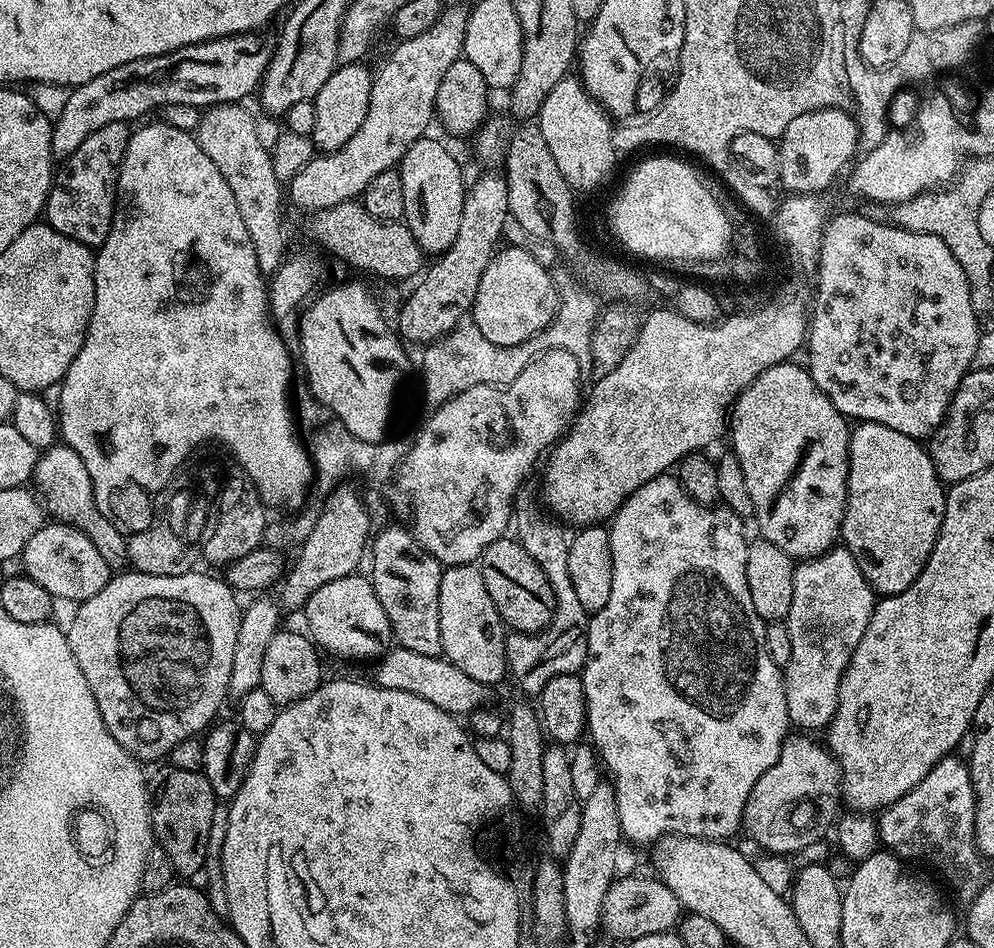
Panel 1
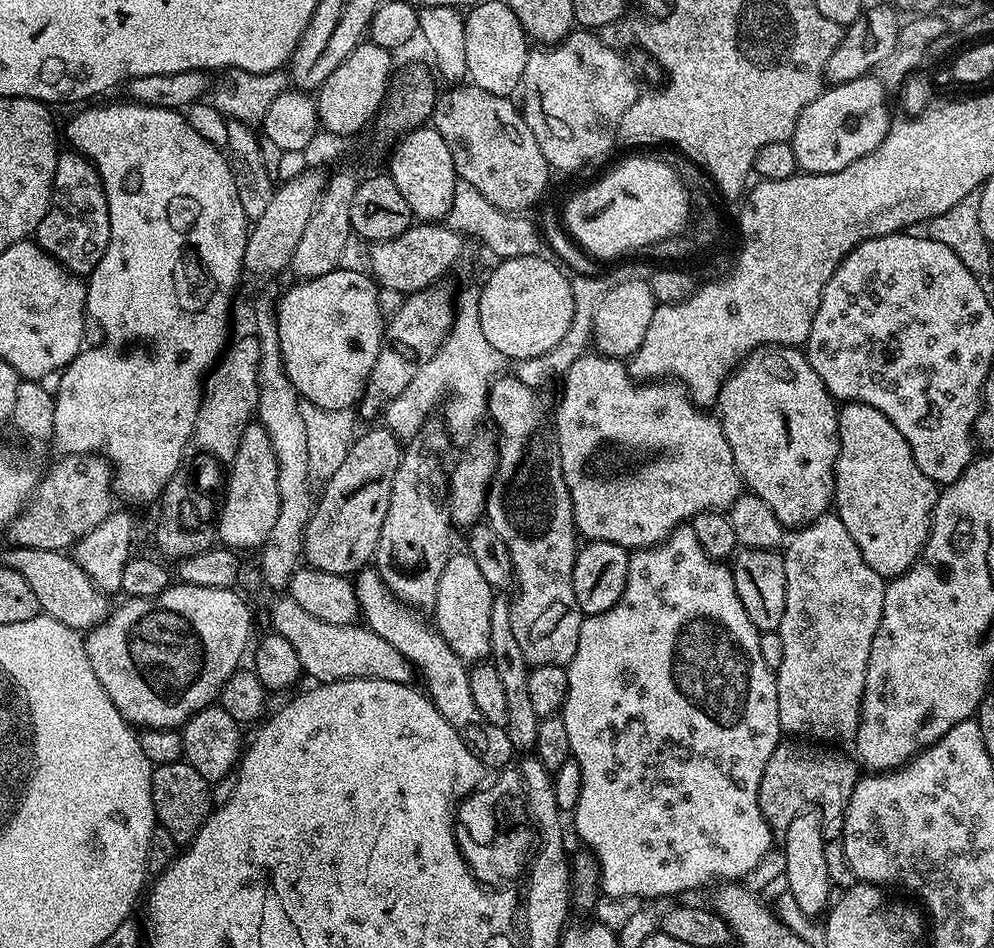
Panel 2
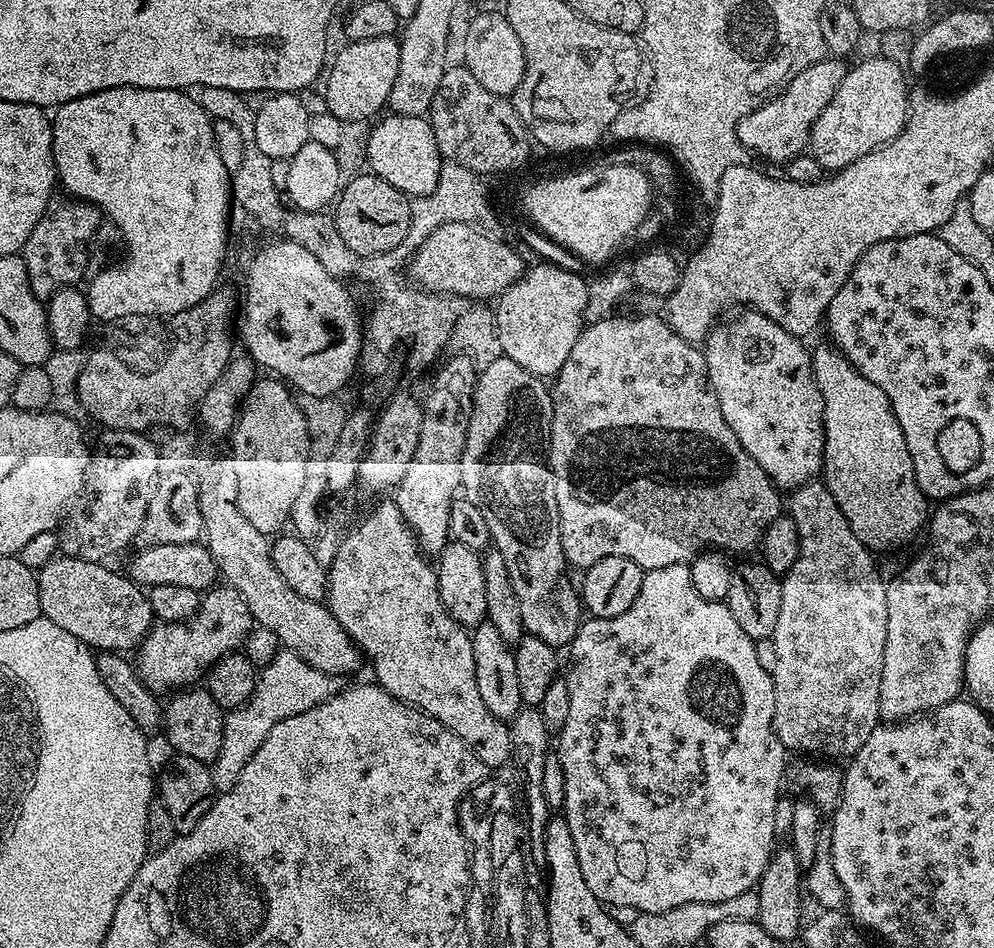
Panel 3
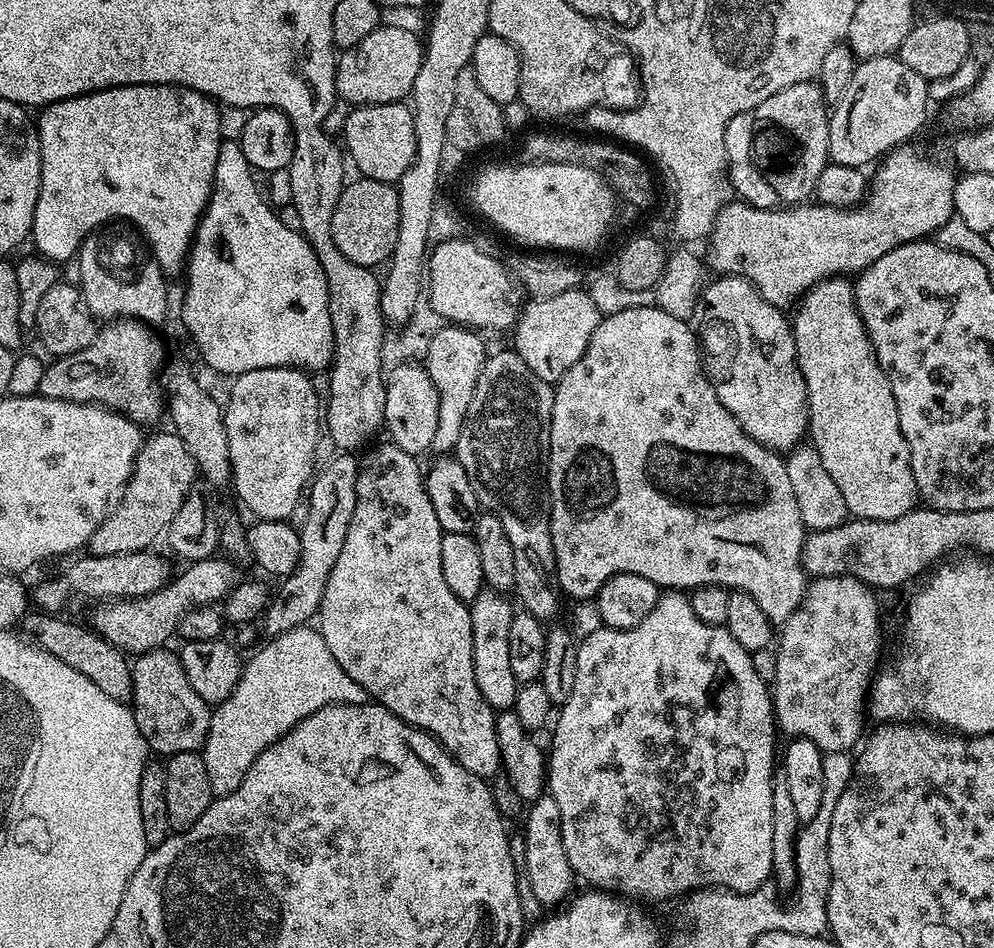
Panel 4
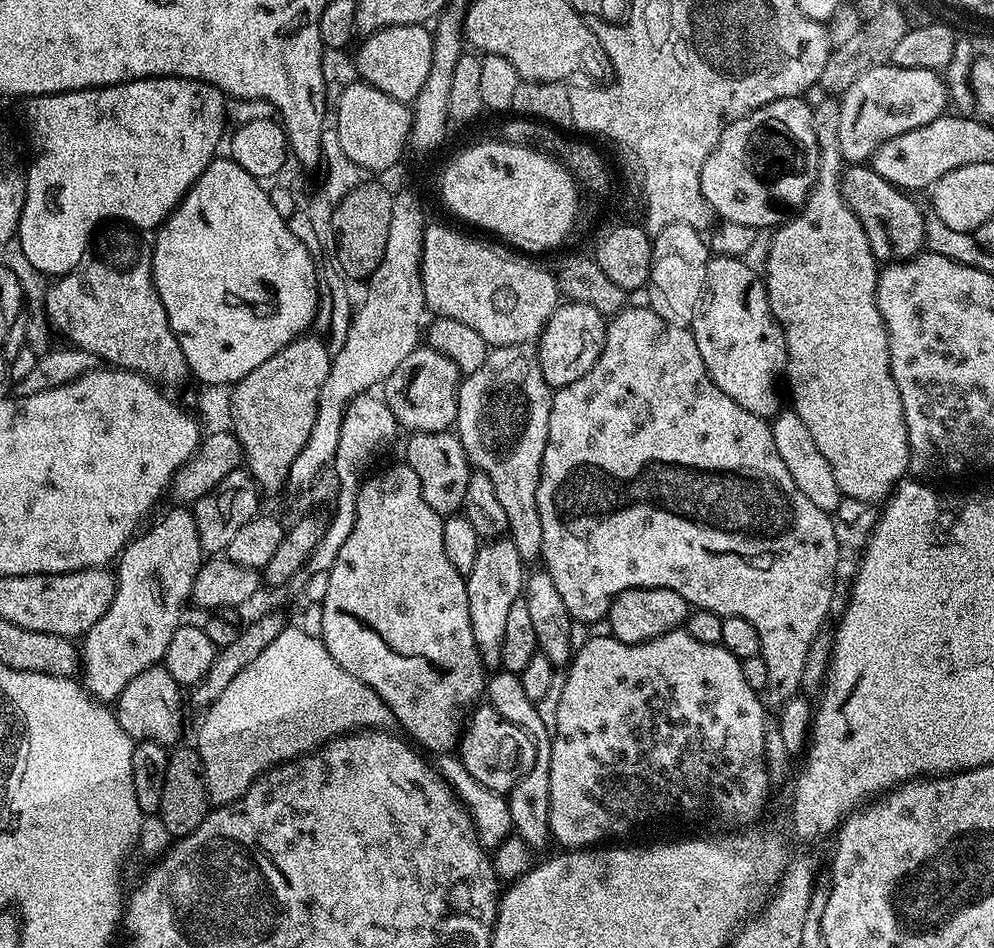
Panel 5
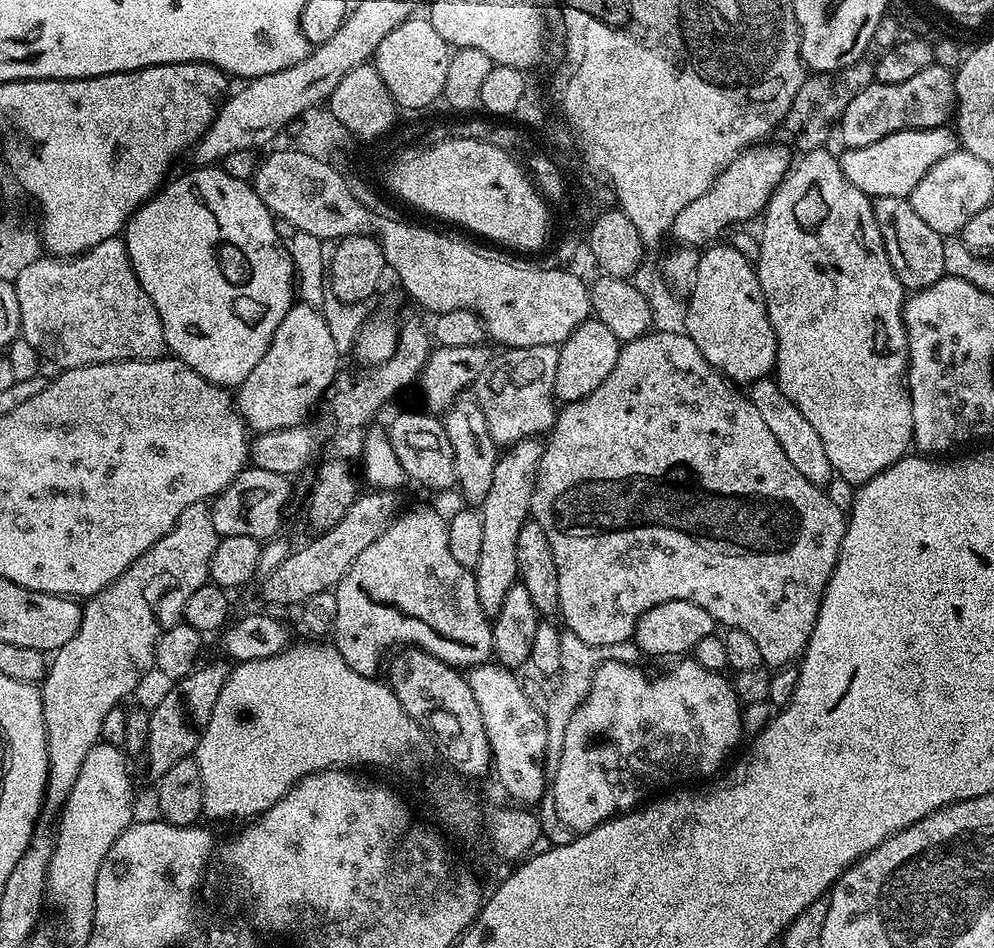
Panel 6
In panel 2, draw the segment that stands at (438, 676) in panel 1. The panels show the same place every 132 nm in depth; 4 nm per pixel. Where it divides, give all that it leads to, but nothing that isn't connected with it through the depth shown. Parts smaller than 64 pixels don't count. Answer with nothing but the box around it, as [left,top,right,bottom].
[268,594,414,684]

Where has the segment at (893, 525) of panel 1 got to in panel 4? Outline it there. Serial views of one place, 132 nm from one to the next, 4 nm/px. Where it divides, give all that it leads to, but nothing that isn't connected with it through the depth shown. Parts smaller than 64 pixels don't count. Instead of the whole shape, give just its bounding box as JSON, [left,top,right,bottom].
[790,278,918,520]

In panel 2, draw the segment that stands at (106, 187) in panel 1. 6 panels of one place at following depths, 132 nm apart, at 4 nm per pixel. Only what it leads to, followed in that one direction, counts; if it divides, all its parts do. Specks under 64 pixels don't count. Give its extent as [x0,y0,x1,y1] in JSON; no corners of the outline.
[34,150,110,278]

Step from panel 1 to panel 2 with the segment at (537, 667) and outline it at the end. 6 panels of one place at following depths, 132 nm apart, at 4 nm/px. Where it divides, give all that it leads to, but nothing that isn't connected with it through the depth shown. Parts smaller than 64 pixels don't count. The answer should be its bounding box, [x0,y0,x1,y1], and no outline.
[486,374,584,668]

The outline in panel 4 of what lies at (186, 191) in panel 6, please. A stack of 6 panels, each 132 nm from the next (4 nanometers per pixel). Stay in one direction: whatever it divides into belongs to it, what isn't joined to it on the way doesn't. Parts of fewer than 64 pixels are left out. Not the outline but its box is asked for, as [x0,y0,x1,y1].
[184,139,335,378]

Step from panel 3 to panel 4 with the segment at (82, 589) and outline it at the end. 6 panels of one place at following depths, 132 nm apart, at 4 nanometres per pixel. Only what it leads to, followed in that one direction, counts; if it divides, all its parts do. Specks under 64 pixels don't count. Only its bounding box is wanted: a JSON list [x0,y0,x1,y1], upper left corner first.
[90,558,238,654]

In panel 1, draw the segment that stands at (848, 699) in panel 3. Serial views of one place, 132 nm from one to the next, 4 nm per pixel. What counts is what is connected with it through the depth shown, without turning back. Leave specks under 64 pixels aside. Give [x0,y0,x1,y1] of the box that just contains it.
[782,546,877,730]

